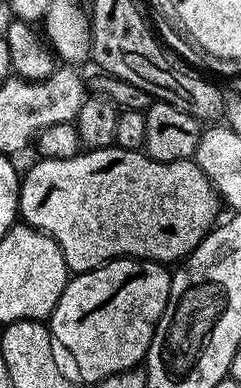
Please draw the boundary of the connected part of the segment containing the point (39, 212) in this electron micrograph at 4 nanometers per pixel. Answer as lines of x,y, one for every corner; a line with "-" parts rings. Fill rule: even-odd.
109,146
81,151
68,160
46,160
40,158
37,161
37,164
28,173
26,171
23,173
20,181
20,211
18,216
23,223
29,224
30,227
38,229
39,232
45,232
46,235
51,236
54,243
62,250
68,271
72,274
89,272
95,268
101,268
109,260
119,260
121,258
154,260
157,262
169,262
168,260
183,261
202,243
205,236
212,231
217,223
216,215
220,212
220,204
222,208
222,200
218,195
216,185
209,180
207,174
192,160
158,162
150,159
147,154
140,150

